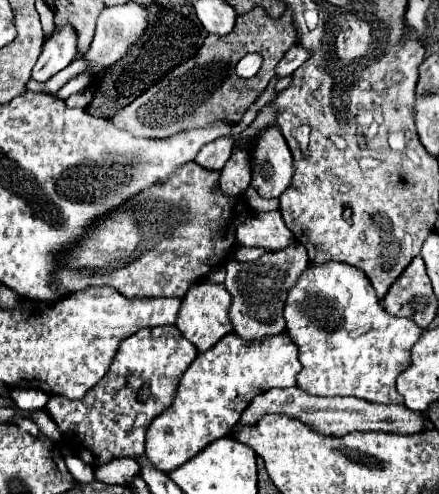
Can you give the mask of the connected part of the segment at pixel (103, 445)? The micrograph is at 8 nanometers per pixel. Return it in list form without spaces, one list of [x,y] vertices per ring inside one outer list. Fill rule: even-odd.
[[[176,325],[146,327],[126,337],[110,369],[86,397],[72,401],[62,395],[52,395],[48,399],[46,409],[58,425],[64,445],[94,469],[122,457],[140,459],[144,455],[148,425],[162,409],[170,407],[178,381],[196,355],[198,349],[184,339]],[[138,417],[142,417],[144,423],[136,425]]]

